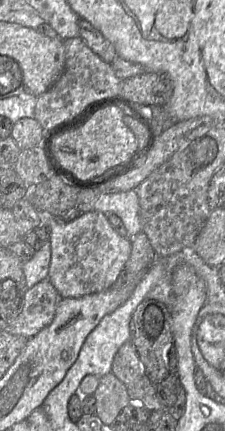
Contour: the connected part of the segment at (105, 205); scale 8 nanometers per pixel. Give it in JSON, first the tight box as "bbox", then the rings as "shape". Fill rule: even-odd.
{"bbox":[94,190,142,238],"shape":[[[101,190],[94,204],[94,210],[117,215],[128,232],[128,238],[133,238],[142,232],[139,198],[135,190],[125,192]]]}

